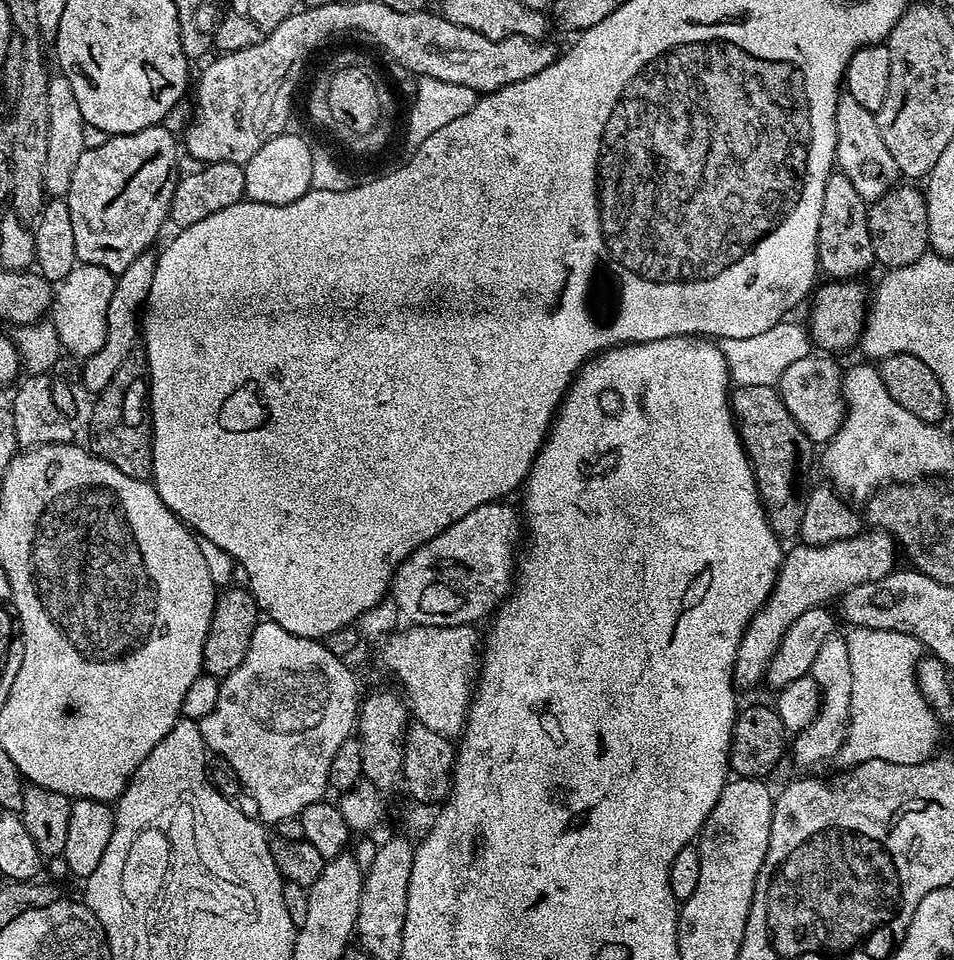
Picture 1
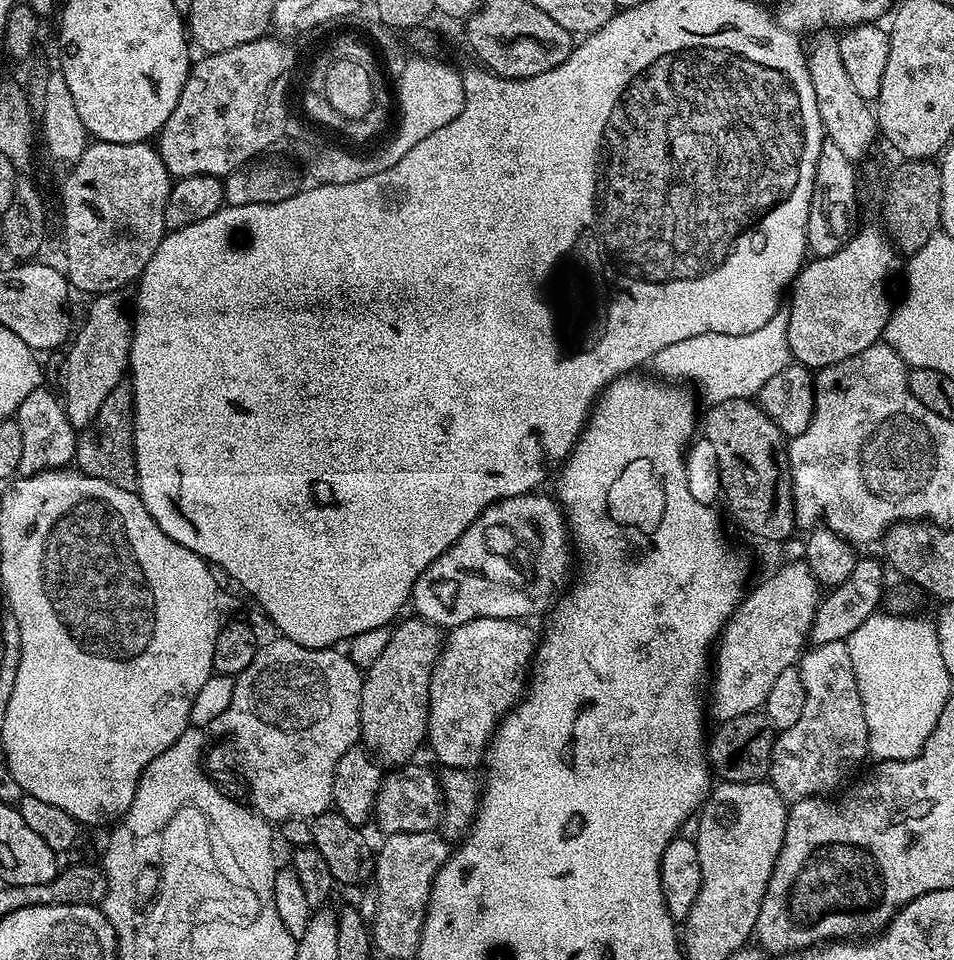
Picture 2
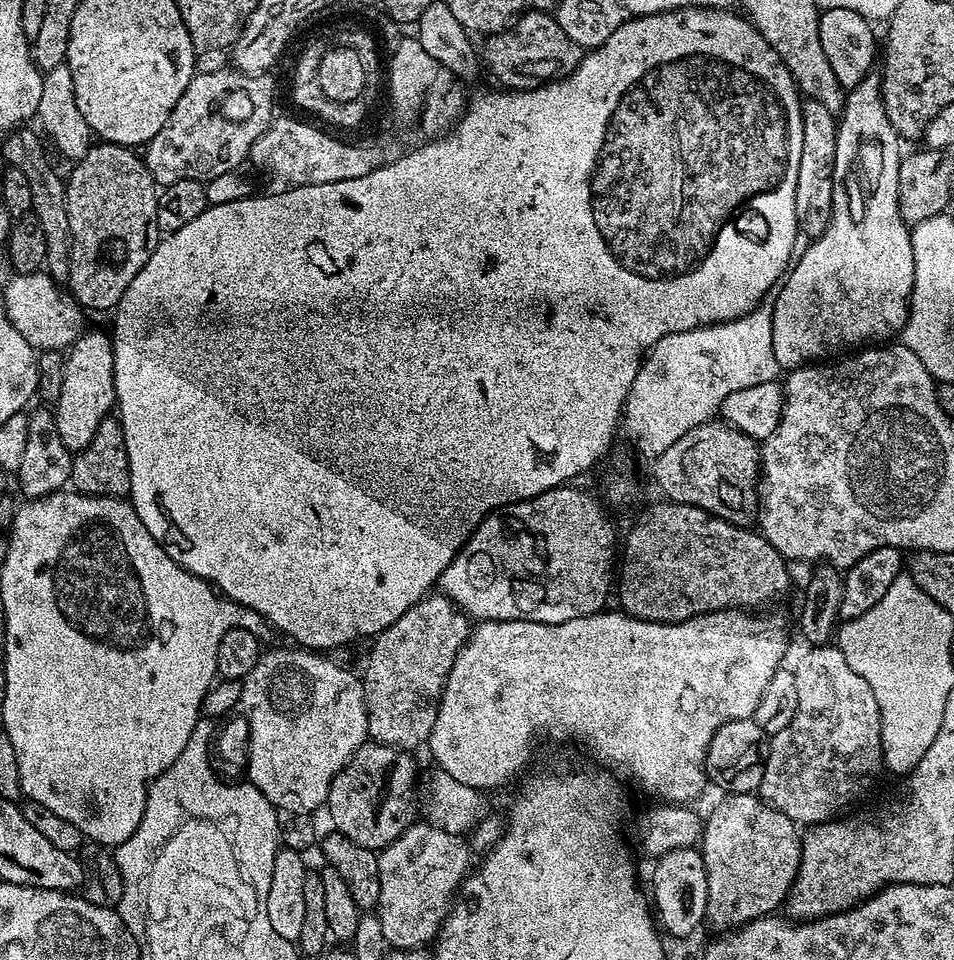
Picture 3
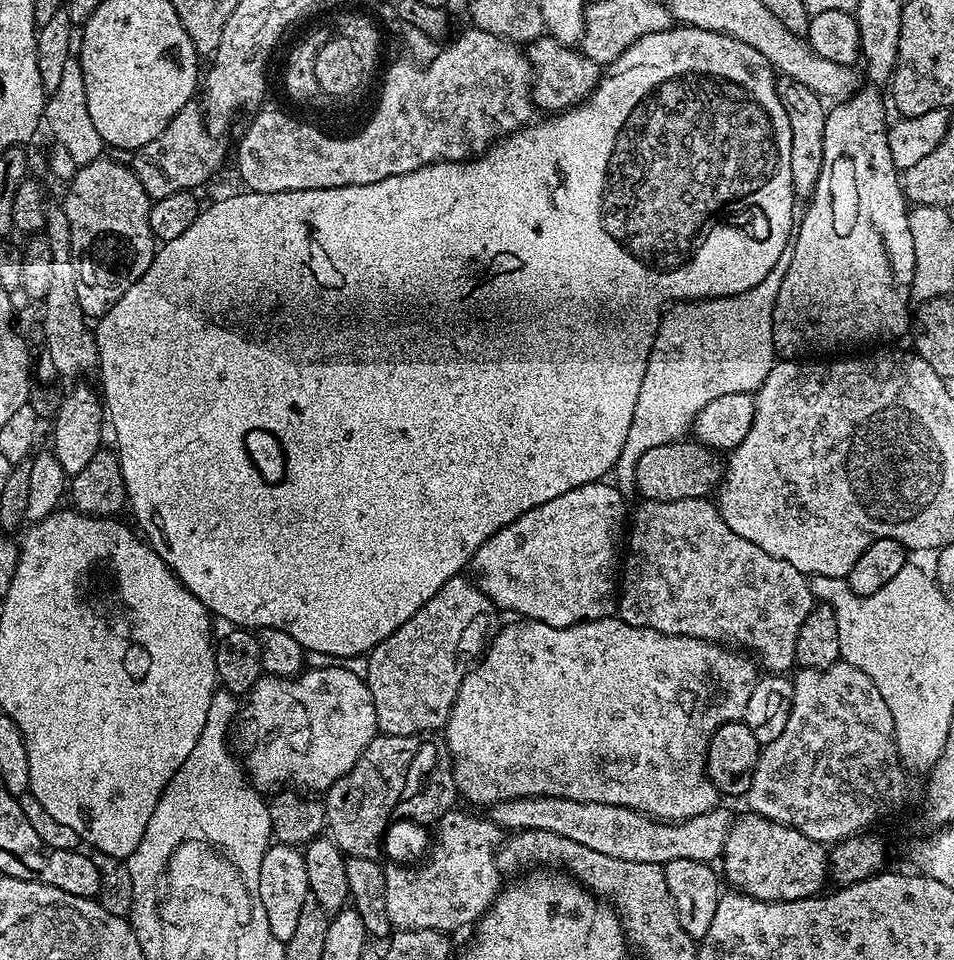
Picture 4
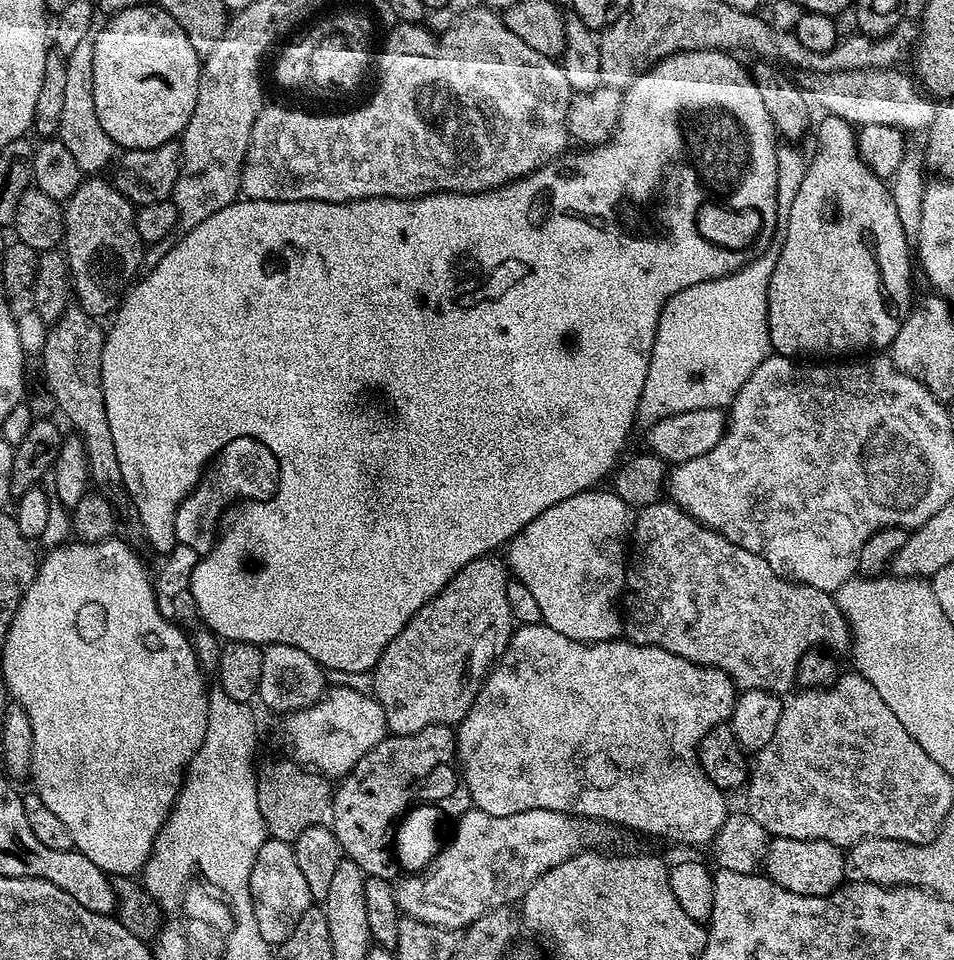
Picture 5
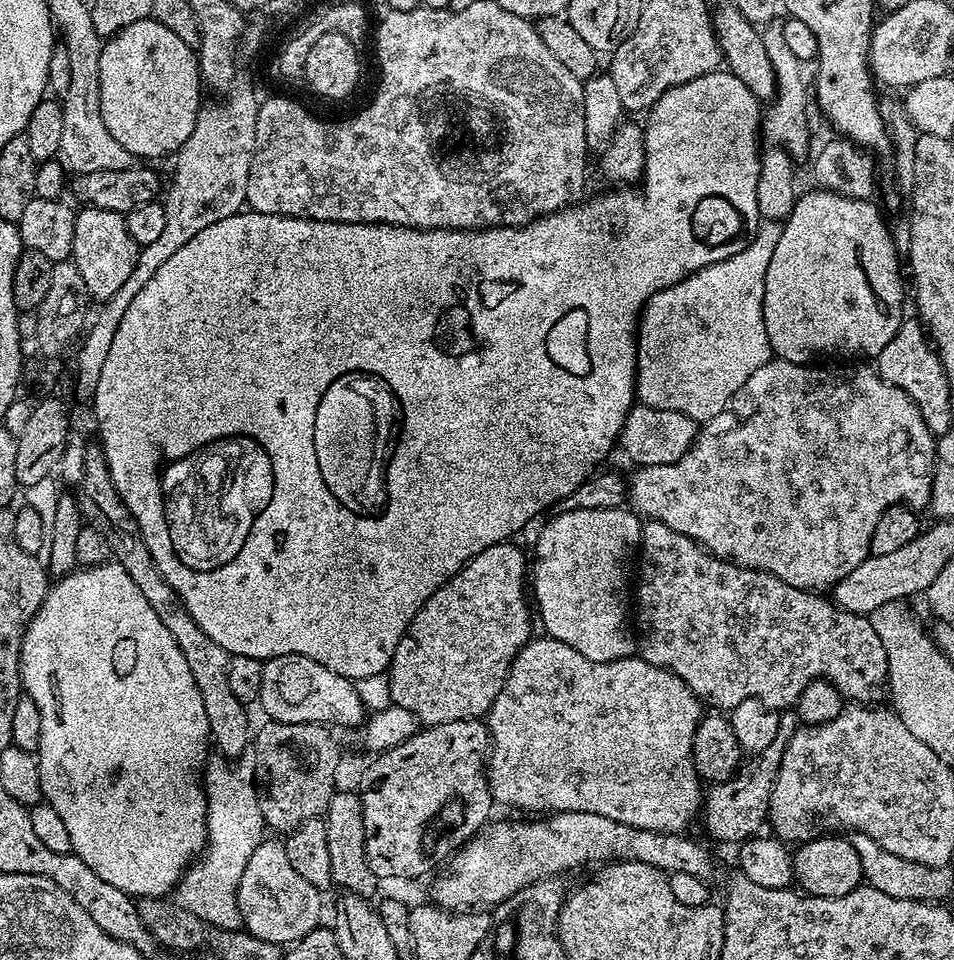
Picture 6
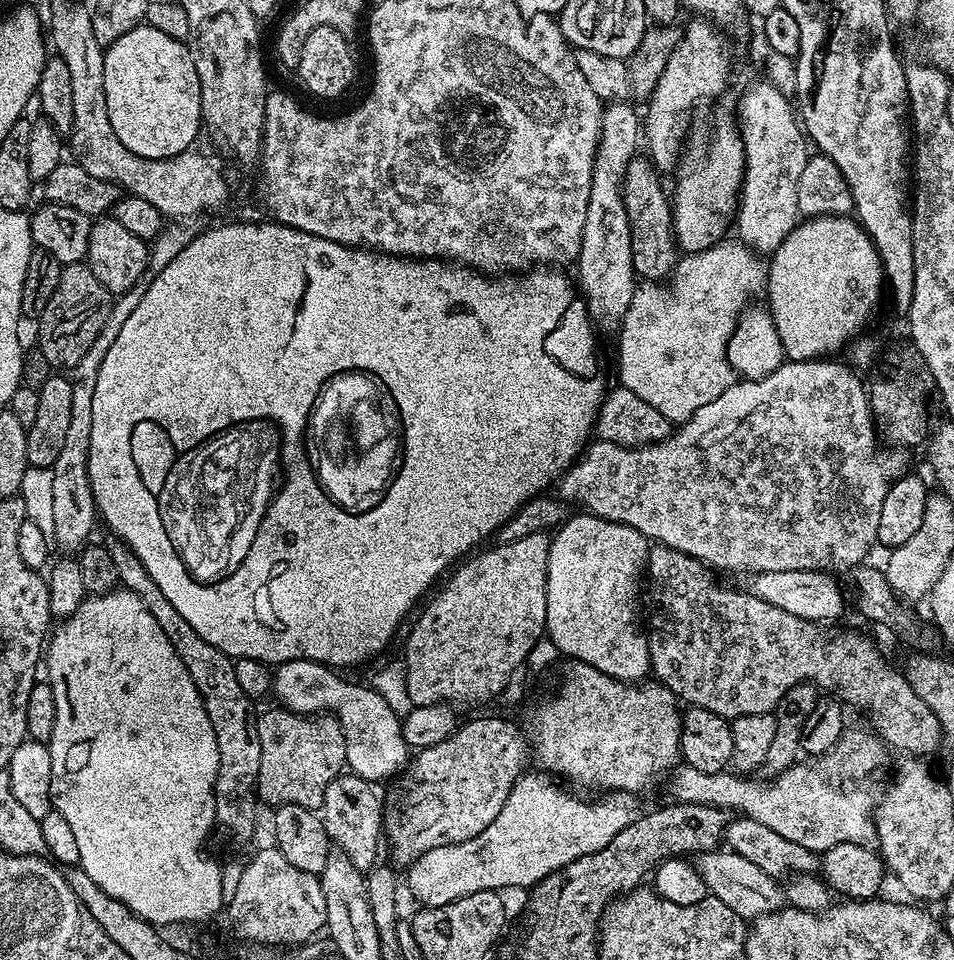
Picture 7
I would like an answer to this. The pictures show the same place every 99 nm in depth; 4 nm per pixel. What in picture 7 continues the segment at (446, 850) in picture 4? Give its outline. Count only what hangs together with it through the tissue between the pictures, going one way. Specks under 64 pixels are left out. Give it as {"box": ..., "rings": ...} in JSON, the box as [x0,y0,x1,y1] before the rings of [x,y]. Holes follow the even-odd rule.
{"box":[694,850,785,922],"rings":[[[727,850],[697,852],[694,863],[698,874],[702,874],[702,882],[706,882],[709,893],[718,898],[718,902],[726,902],[726,906],[730,906],[736,916],[744,917],[745,921],[751,922],[757,916],[785,907],[785,889],[778,883],[777,877],[758,870],[758,866],[742,858],[742,854]]]}

